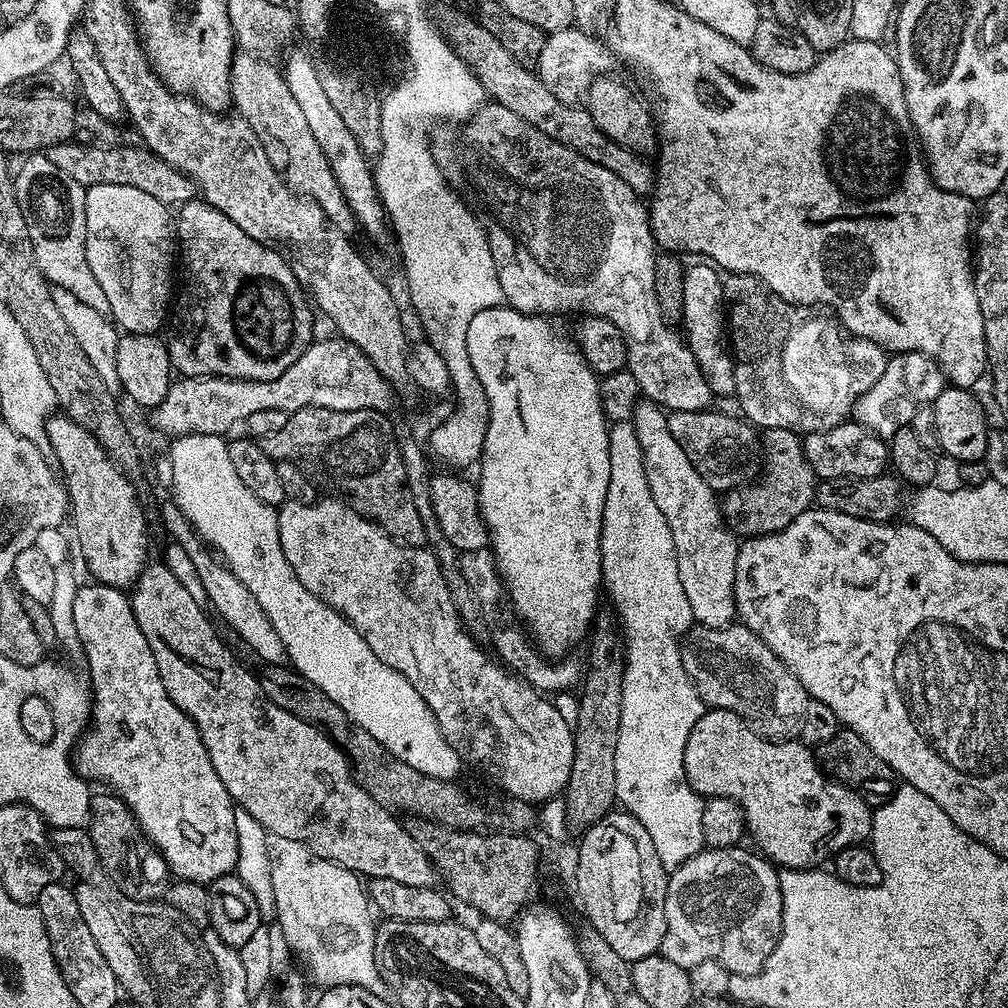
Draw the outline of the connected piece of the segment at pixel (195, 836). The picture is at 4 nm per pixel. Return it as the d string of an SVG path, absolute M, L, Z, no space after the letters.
M88 582L88 585L77 587L76 597L74 598L74 626L78 630L78 638L84 656L88 659L86 672L90 677L90 687L92 689L92 715L90 717L90 727L80 737L74 749L74 767L76 773L83 776L89 782L95 780L105 780L107 787L115 795L123 800L124 805L136 815L136 821L140 823L140 831L148 837L151 845L156 851L161 852L164 861L168 863L169 873L176 880L189 880L190 882L200 883L205 886L213 880L222 878L235 873L236 863L238 862L238 830L234 830L234 801L231 794L222 786L222 778L218 778L218 770L214 770L214 762L210 762L210 754L194 726L194 722L166 694L166 686L162 686L162 678L158 674L158 666L154 662L154 654L150 650L150 642L146 642L146 634L138 626L134 618L132 601L121 589L111 588L109 584L99 582Z

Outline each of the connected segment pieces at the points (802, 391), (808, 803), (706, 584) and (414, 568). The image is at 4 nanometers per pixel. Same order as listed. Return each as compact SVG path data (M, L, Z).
M728 274L723 281L726 328L736 361L734 400L740 403L739 411L745 417L784 416L792 422L796 416L792 407L797 404L804 420L813 416L824 426L845 423L856 399L882 378L889 353L849 334L831 315L815 316L811 307L786 302L756 276Z
M713 708L694 722L694 730L686 742L684 765L688 784L699 796L721 796L739 804L750 840L752 836L757 844L755 847L781 869L815 868L823 865L823 860L831 861L837 852L851 844L863 845L872 835L873 809L868 808L869 801L859 792L829 780L821 772L809 745L799 739L770 741L759 736L744 719L730 710Z
M644 398L637 404L630 423L642 446L642 462L650 494L654 494L654 506L666 518L666 528L670 530L670 538L674 538L678 578L682 578L682 590L686 590L686 599L690 601L693 621L705 628L725 628L737 619L734 570L740 549L738 537L728 527L717 493L694 470L694 462L686 458L686 450L670 434L668 412Z
M316 498L312 504L285 499L284 503L279 505L278 534L282 542L282 554L286 554L286 562L290 562L294 574L298 574L298 582L302 582L302 586L306 586L306 590L310 590L310 594L314 594L319 600L329 604L335 612L340 612L345 616L354 626L354 630L358 630L358 634L362 634L362 638L374 650L374 654L378 654L378 658L382 658L382 662L393 667L394 670L400 671L413 684L415 690L425 699L426 704L433 711L442 738L460 755L461 761L467 767L469 764L470 767L477 768L482 775L489 776L498 787L505 788L513 796L511 798L513 801L523 802L529 806L551 801L556 798L552 796L558 795L559 792L561 795L567 789L570 770L574 766L573 725L568 724L566 718L562 718L562 714L558 714L555 703L547 695L537 692L527 680L513 674L499 659L493 658L491 655L488 657L480 649L479 642L471 636L473 633L460 619L459 612L451 600L446 578L443 577L434 554L427 547L409 548L407 544L401 544L399 540L393 540L379 524L366 519L351 504L340 498L332 499L336 500Z

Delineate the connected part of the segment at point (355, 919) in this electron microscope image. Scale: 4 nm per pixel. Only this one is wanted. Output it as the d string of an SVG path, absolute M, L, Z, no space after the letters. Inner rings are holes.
M269 835L268 850L270 879L274 881L275 921L282 924L283 933L291 951L297 957L300 955L308 963L313 978L320 983L319 987L326 989L336 988L340 984L346 986L357 984L362 986L362 990L370 990L375 996L387 997L390 989L388 983L382 978L374 958L377 921L372 920L374 909L361 877L355 872L346 870L341 864L315 856L310 849L302 846L302 842L294 842L290 838Z

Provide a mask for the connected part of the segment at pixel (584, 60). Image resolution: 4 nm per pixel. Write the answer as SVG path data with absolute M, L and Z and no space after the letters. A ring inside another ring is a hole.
M575 26L547 33L544 37L542 54L538 65L538 75L546 90L554 98L562 98L567 104L580 104L587 101L590 86L599 76L613 71L612 49L600 36L591 36Z

